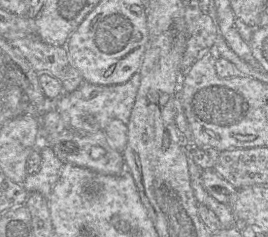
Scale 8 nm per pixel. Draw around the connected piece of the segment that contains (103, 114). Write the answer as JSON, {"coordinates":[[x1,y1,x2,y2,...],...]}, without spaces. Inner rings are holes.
{"coordinates":[[139,72,124,84,94,85,83,82,75,91,63,93,55,103,55,110,59,112,66,131,78,134,90,134,104,131,107,125,114,119,127,123,135,103,137,91,140,85]]}

